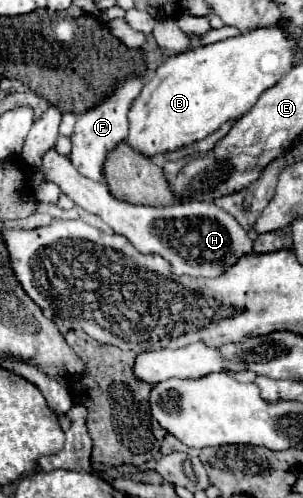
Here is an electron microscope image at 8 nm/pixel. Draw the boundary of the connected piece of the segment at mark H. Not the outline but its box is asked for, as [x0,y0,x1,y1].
[43,149,253,277]

